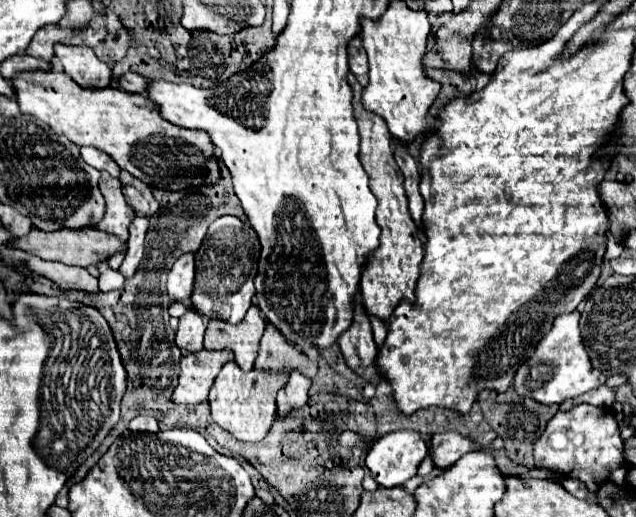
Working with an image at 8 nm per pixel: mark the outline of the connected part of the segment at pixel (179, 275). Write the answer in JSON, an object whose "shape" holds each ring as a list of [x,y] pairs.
{"shape":[[[193,253],[181,255],[167,275],[167,295],[171,301],[181,301],[189,307],[189,295],[195,279],[195,257]]]}

